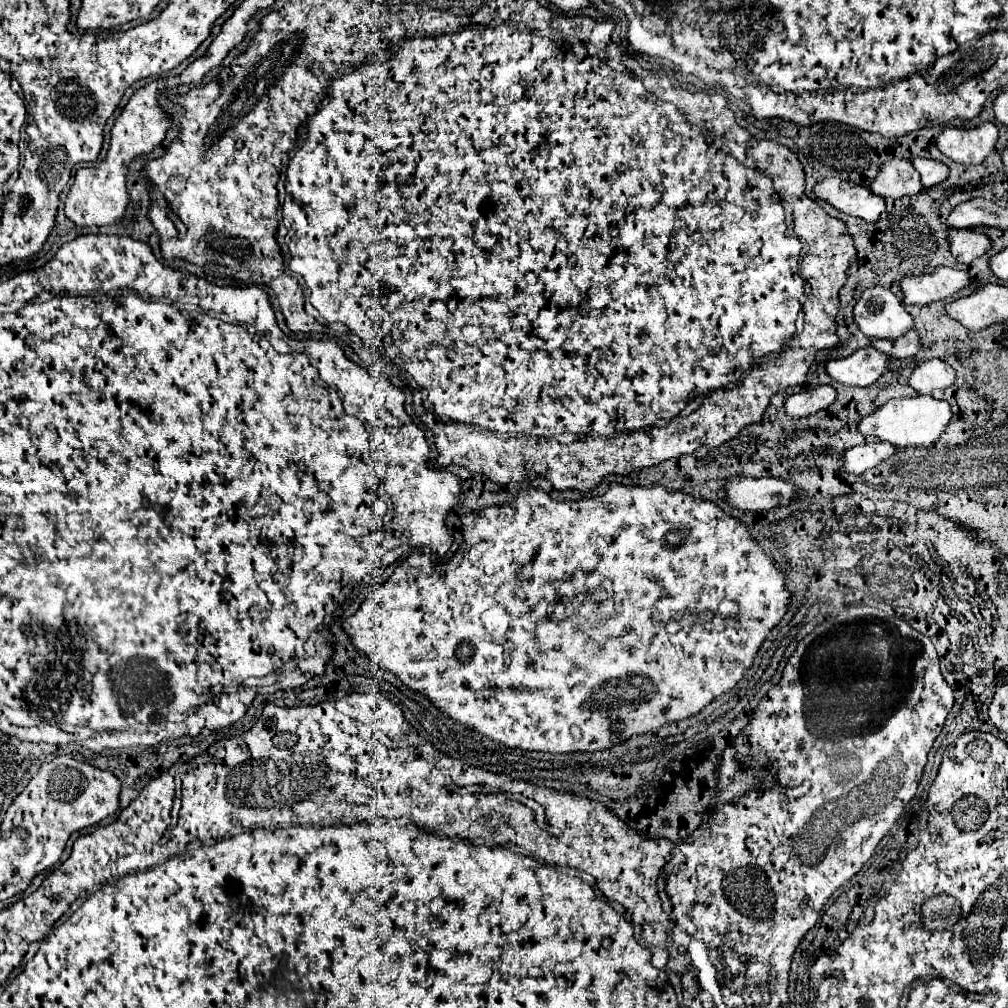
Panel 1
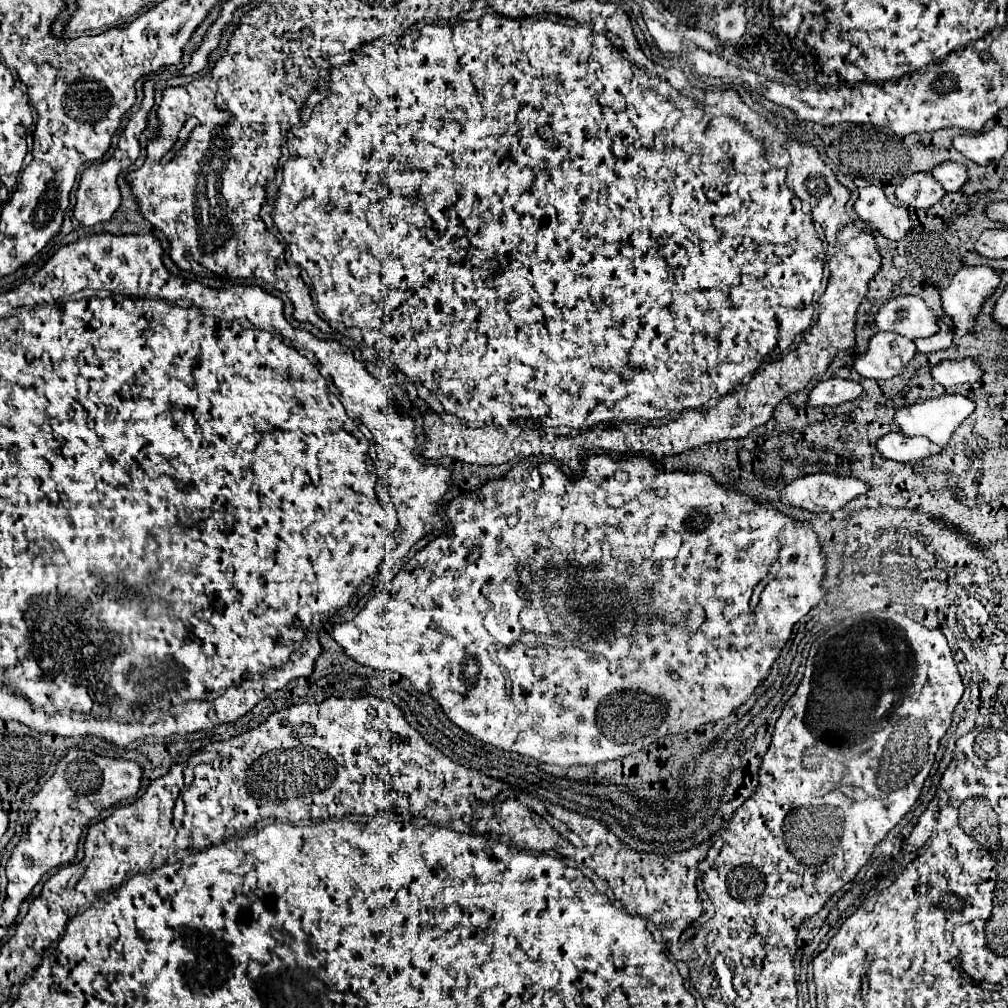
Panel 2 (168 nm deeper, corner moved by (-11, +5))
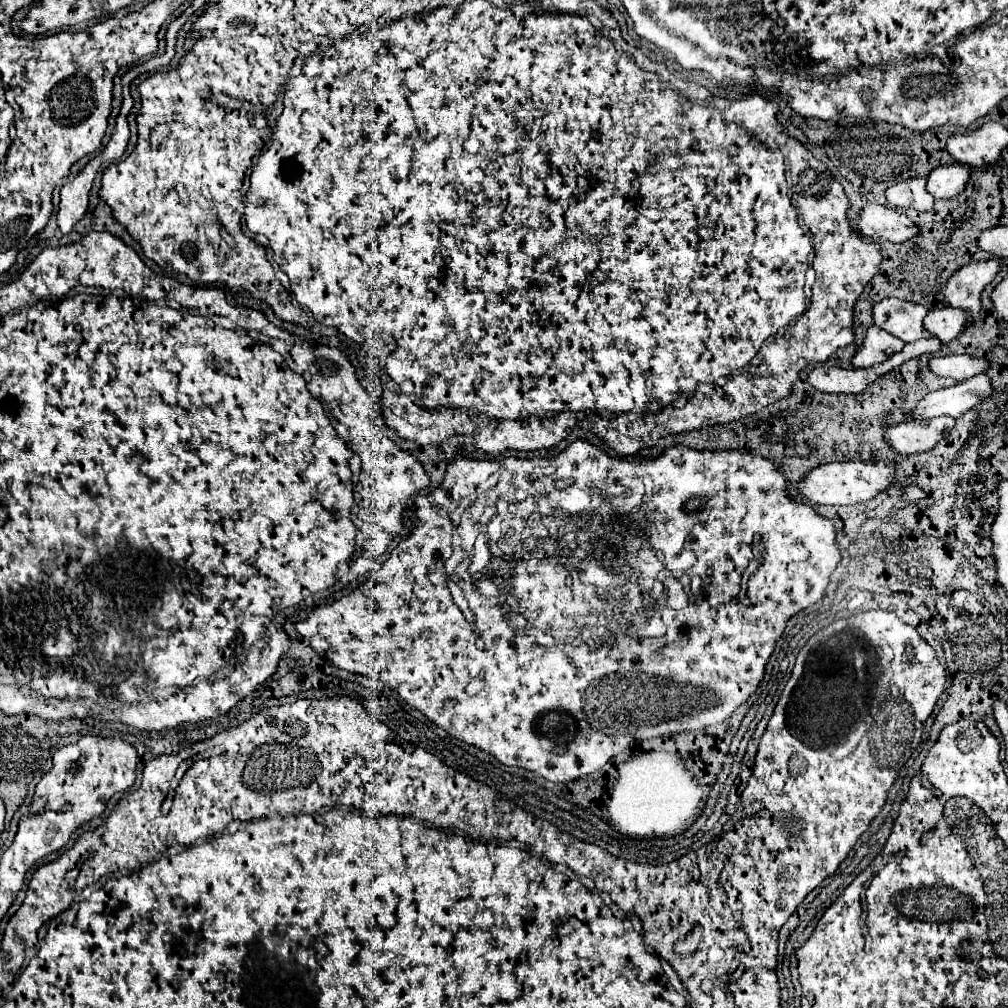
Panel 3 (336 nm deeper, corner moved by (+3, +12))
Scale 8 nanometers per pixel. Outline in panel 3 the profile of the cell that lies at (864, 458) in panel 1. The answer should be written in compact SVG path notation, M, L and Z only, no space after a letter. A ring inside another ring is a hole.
M950 416L918 420L888 428L886 440L900 454L916 454L934 448L952 428L956 420Z

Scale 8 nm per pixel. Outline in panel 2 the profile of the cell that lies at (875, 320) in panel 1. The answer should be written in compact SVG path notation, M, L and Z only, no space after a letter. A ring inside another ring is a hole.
M912 295L888 299L876 313L876 327L908 339L930 337L938 331L936 317L928 311L926 303Z

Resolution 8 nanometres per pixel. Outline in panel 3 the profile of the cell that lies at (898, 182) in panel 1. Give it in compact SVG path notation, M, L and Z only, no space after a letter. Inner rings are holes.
M922 178L906 180L892 186L886 192L886 198L894 208L914 208L920 212L928 212L934 206L934 196L930 196L930 192L926 190L926 180Z

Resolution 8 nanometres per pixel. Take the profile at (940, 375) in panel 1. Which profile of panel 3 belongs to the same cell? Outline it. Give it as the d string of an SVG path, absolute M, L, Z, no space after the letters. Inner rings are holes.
M970 354L930 358L930 368L932 368L934 374L950 376L950 378L954 378L958 382L988 370L988 366L990 366L990 362L986 358L976 358L976 356L970 356Z

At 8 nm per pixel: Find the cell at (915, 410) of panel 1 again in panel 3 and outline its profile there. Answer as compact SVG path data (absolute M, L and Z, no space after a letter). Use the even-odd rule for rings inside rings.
M978 374L964 382L958 382L950 388L930 392L924 396L916 410L912 412L916 418L936 418L936 416L952 416L960 418L966 410L978 406L992 394L992 382L986 374Z

